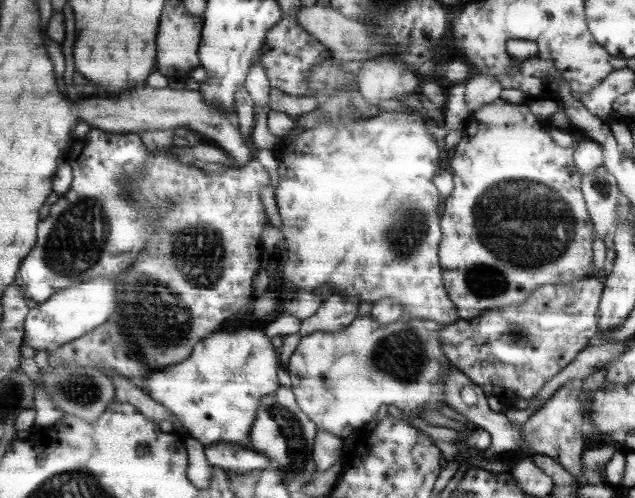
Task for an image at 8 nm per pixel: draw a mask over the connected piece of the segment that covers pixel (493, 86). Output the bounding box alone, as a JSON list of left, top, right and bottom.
[465,69,501,112]

